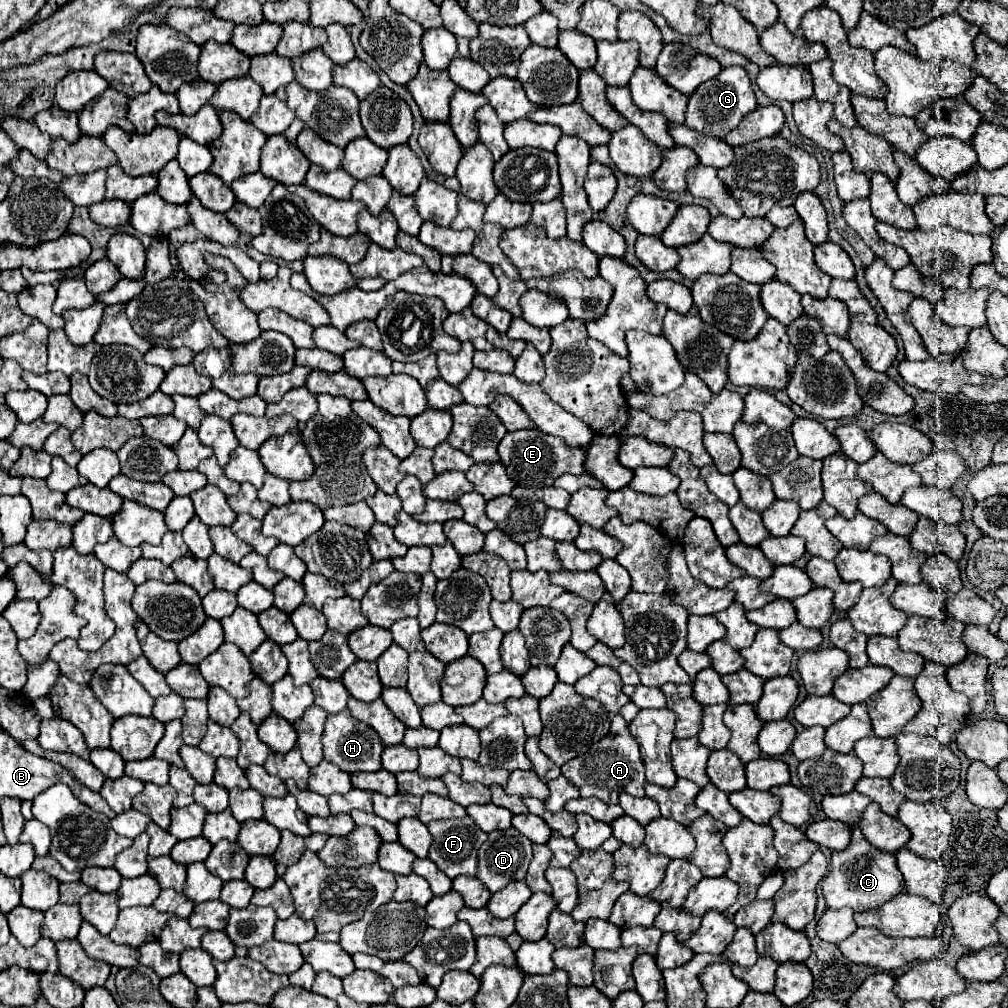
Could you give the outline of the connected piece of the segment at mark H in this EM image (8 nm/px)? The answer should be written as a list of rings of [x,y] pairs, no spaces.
[[[349,709],[329,715],[325,723],[325,733],[323,733],[323,753],[325,759],[333,765],[337,765],[341,771],[355,773],[355,771],[377,771],[381,769],[381,751],[383,743],[377,735],[377,731],[361,721],[357,721]]]

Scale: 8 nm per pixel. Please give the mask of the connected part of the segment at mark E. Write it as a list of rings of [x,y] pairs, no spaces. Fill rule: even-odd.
[[[537,429],[507,433],[499,443],[499,457],[507,469],[507,475],[519,487],[549,487],[563,473],[581,475],[585,471],[585,449],[569,447],[563,439]]]

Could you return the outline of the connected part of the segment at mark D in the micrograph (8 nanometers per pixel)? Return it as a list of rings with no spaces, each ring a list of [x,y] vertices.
[[[515,827],[489,833],[479,851],[477,877],[491,893],[525,877],[531,863],[531,841]]]

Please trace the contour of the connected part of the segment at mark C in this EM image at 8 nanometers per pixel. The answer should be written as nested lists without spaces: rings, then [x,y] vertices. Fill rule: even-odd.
[[[855,825],[851,843],[843,851],[831,853],[831,871],[821,881],[821,891],[829,909],[851,907],[853,911],[869,911],[877,909],[895,895],[905,889],[903,875],[897,867],[897,861],[887,851],[877,851],[873,845],[867,843],[861,829]]]

